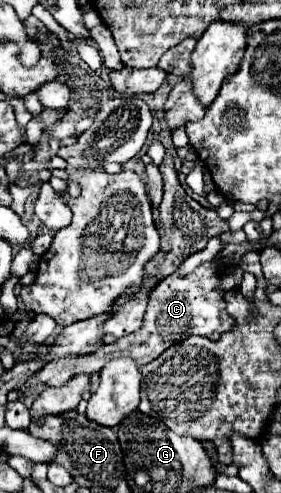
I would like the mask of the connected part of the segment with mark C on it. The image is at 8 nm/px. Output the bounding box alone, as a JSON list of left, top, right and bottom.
[23,262,235,388]

